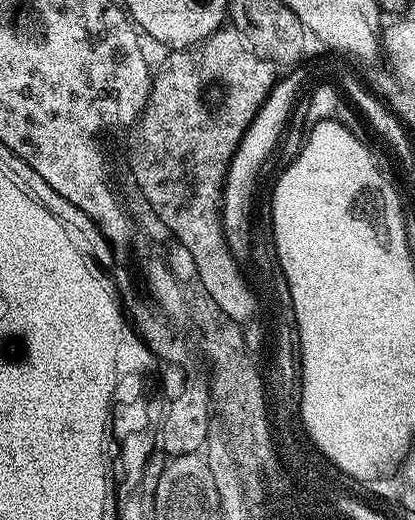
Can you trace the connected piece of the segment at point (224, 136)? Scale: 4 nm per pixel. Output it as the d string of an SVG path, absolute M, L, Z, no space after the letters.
M234 26L219 28L194 48L171 50L166 54L168 56L160 62L159 68L157 64L154 69L151 93L142 116L134 125L135 175L139 177L139 184L143 184L144 192L150 196L151 203L161 213L161 221L189 252L193 262L197 262L197 281L207 286L208 298L239 296L239 300L229 300L228 312L248 316L251 297L240 283L244 273L239 269L240 261L233 258L223 233L223 183L227 180L227 171L241 138L276 82L277 68L270 60L256 54Z

